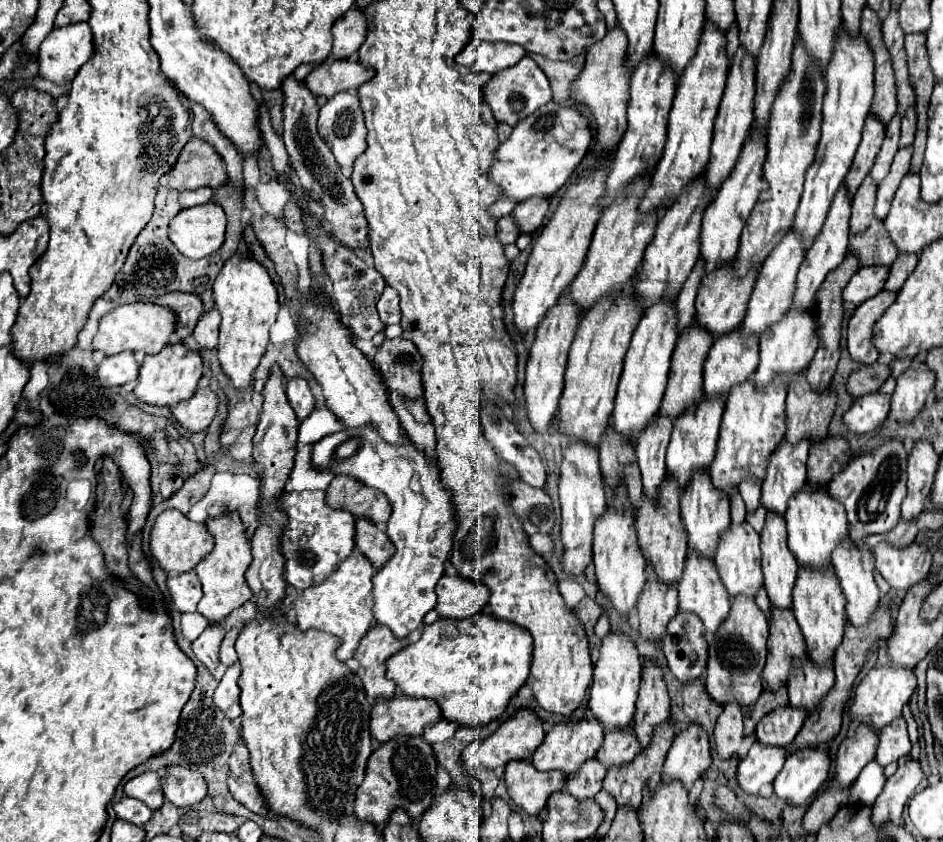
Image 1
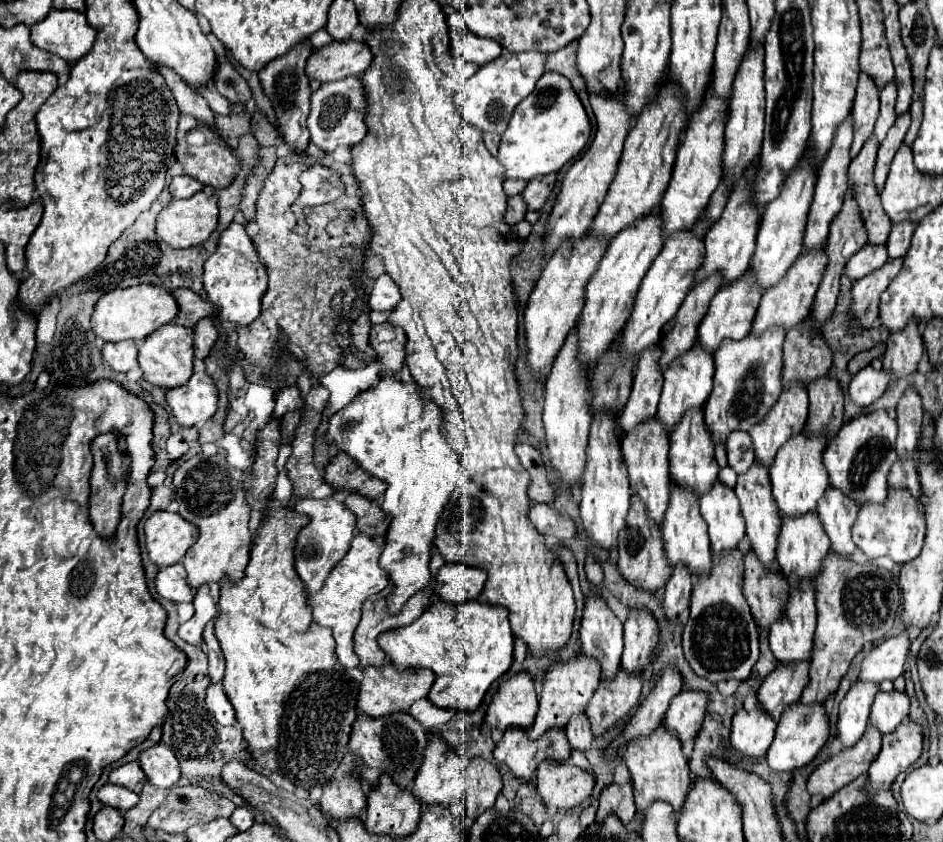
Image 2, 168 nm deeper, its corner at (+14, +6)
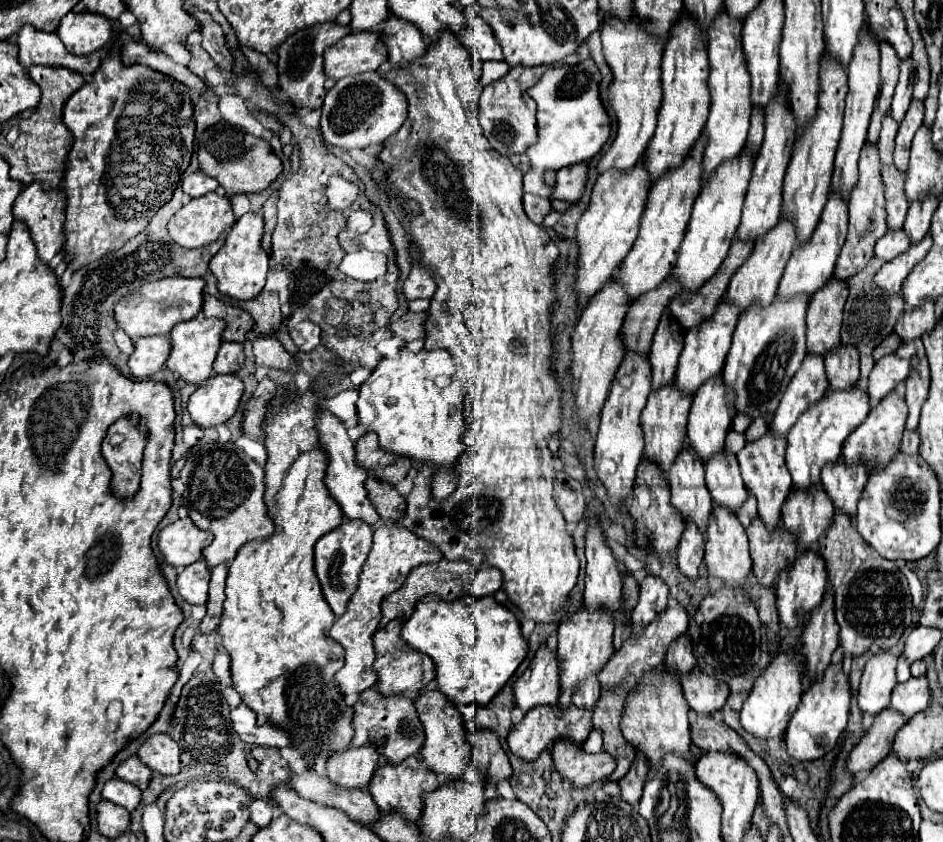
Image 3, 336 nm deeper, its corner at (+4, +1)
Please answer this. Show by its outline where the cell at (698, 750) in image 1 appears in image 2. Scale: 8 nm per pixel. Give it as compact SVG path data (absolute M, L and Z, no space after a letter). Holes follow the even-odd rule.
M682 691L670 701L670 707L664 717L666 729L680 739L680 743L688 743L690 739L696 739L704 713L706 713L708 695L700 691Z

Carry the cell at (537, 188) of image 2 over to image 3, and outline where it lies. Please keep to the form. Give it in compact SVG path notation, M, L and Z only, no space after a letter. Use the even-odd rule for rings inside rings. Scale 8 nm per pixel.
M578 162L576 166L568 166L564 170L558 170L556 186L554 186L554 192L550 198L568 200L568 202L580 200L584 188L586 188L588 170L590 170L588 162Z

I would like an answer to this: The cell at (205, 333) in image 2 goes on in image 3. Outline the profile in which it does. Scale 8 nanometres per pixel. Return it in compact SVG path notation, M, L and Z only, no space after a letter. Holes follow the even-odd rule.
M222 342L218 356L214 360L216 374L236 374L244 364L244 346L238 342Z

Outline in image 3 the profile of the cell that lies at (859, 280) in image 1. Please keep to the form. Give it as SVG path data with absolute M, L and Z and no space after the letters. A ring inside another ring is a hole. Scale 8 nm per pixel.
M888 230L884 238L880 238L876 242L876 256L882 258L884 262L890 262L894 260L898 254L902 254L904 250L910 248L910 242L908 242L908 236L902 232L902 230Z

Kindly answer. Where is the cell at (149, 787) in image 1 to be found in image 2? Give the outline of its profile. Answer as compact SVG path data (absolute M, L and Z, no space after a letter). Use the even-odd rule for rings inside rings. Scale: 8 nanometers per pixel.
M134 761L134 763L126 763L126 765L118 767L118 769L114 769L110 773L110 781L114 785L122 785L122 787L134 791L136 795L140 795L142 787L146 785L146 775L142 773L142 767Z

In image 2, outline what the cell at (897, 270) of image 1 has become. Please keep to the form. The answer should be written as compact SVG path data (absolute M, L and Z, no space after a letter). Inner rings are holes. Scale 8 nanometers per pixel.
M904 221L904 223L896 223L890 231L890 237L888 237L888 243L886 243L886 249L888 249L888 259L898 259L898 257L904 257L908 247L910 247L910 239L912 239L912 233L914 233L916 225L910 223L910 221Z

